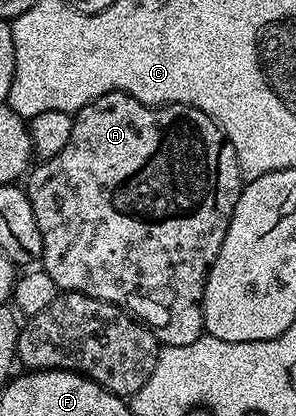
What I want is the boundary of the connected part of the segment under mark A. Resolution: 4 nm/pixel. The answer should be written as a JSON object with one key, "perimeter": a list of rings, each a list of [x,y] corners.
{"perimeter":[[[113,91],[92,100],[76,112],[72,125],[72,137],[68,137],[68,145],[64,145],[64,149],[60,149],[56,157],[39,162],[29,172],[29,179],[28,194],[32,213],[36,217],[36,225],[42,234],[40,263],[48,273],[48,277],[52,277],[55,288],[63,292],[75,291],[88,297],[96,297],[100,301],[108,301],[122,308],[123,311],[134,316],[139,323],[144,323],[151,328],[159,344],[168,347],[192,345],[192,341],[196,341],[204,334],[202,294],[206,288],[206,274],[210,272],[210,267],[216,261],[216,253],[220,253],[224,233],[228,233],[228,225],[232,221],[236,201],[244,186],[244,176],[236,161],[236,149],[232,149],[226,134],[214,122],[213,117],[183,103],[172,103],[165,107],[149,107],[136,101],[136,97],[124,91]]]}

